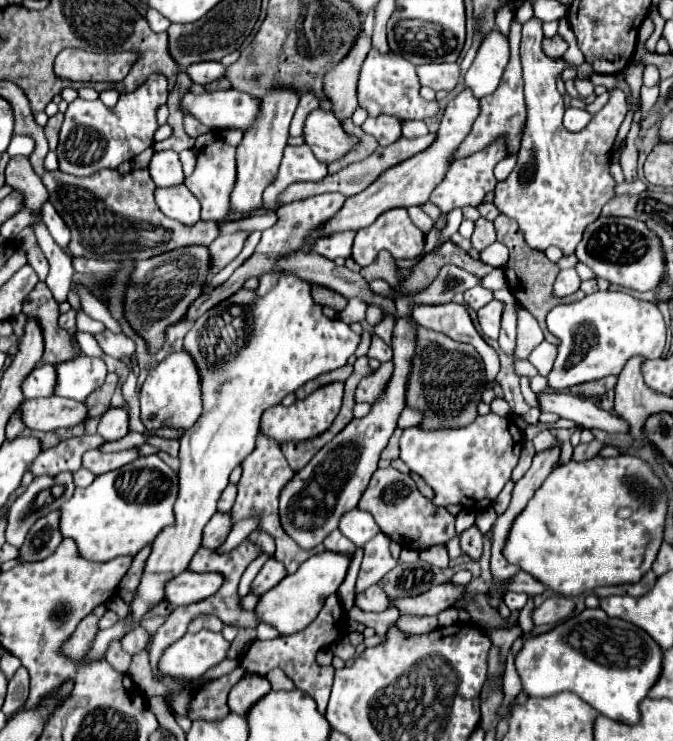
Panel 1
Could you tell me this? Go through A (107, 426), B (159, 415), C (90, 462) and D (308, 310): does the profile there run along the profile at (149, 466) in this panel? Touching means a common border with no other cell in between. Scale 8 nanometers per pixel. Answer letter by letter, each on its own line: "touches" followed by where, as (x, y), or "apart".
A: apart
B: apart
C: touches (118, 468)
D: touches (173, 510)

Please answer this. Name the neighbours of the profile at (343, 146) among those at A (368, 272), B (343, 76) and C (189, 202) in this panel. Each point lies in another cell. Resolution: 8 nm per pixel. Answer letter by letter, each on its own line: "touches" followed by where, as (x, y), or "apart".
A: apart
B: touches (335, 117)
C: apart

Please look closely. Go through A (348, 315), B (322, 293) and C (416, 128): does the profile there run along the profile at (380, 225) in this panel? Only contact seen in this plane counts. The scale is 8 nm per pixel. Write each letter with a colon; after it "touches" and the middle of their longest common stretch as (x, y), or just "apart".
A: apart
B: apart
C: apart

